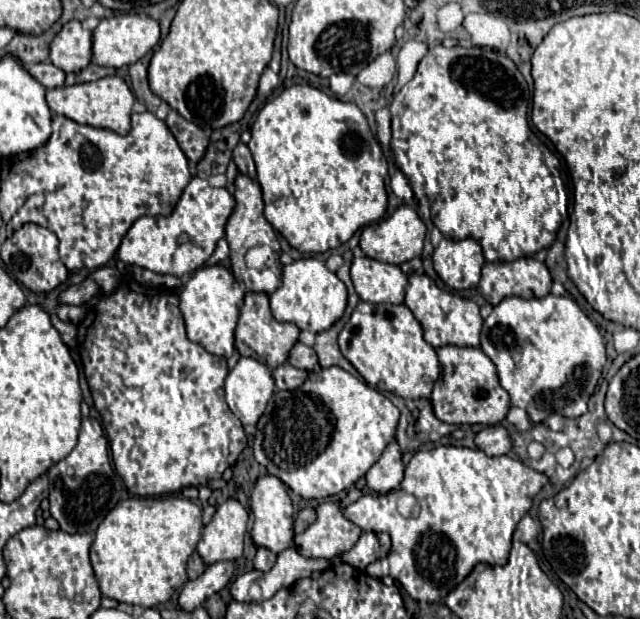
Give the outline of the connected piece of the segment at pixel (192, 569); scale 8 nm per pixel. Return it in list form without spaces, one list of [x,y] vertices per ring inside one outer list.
[[[195,551],[195,553],[189,557],[189,561],[187,561],[187,575],[189,575],[189,579],[197,579],[203,571],[205,571],[205,563],[203,563],[203,559],[199,557],[199,553]]]

